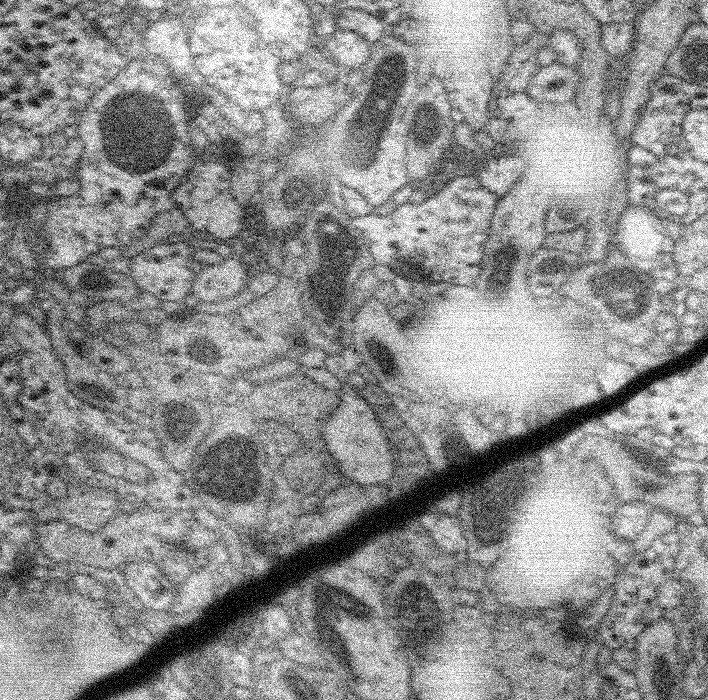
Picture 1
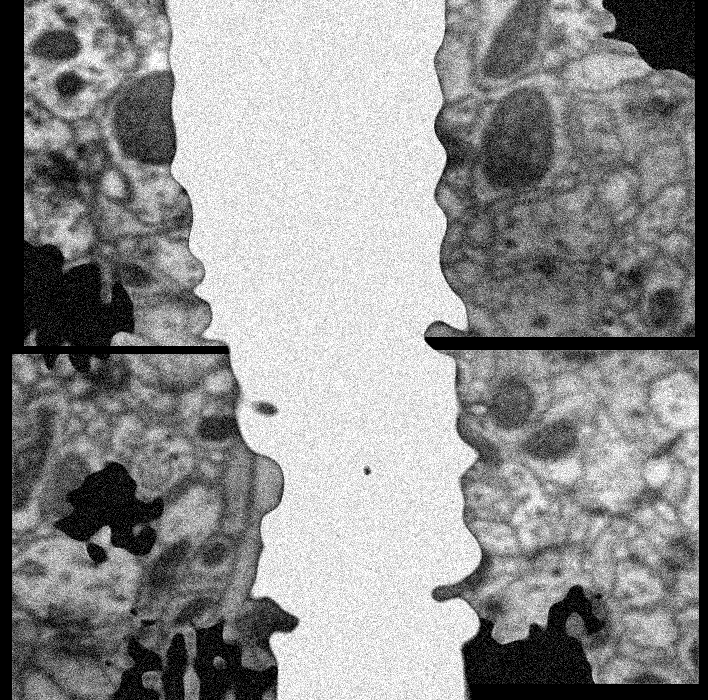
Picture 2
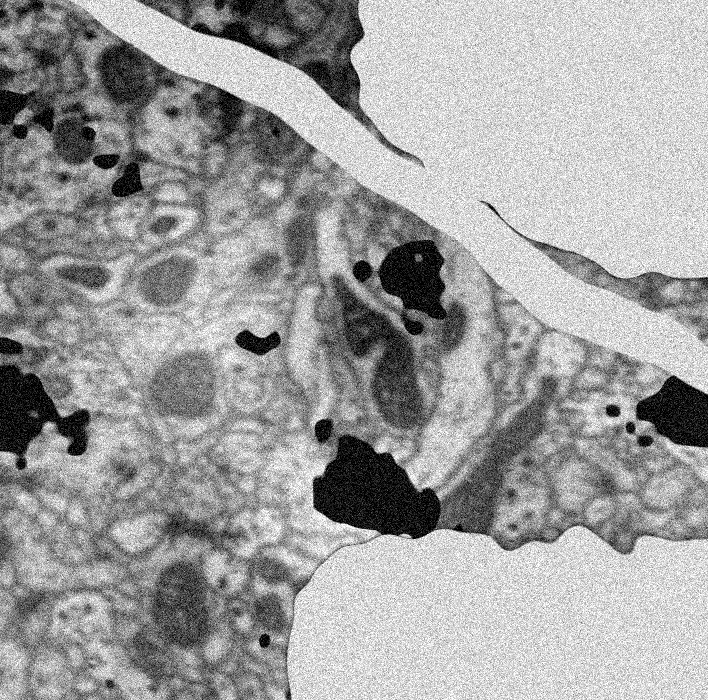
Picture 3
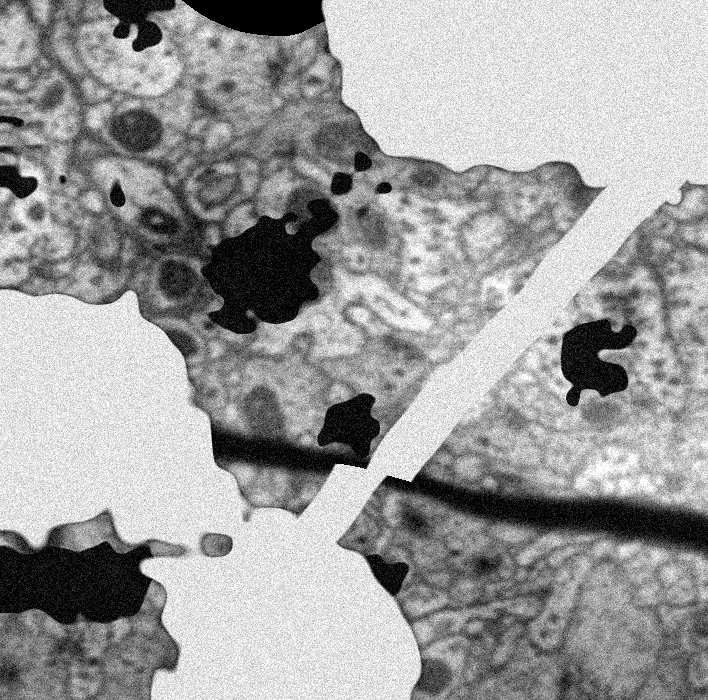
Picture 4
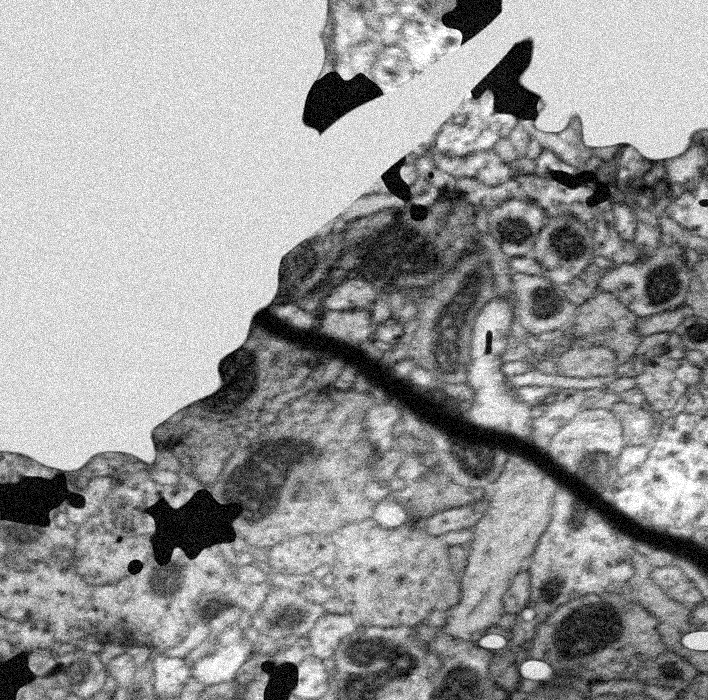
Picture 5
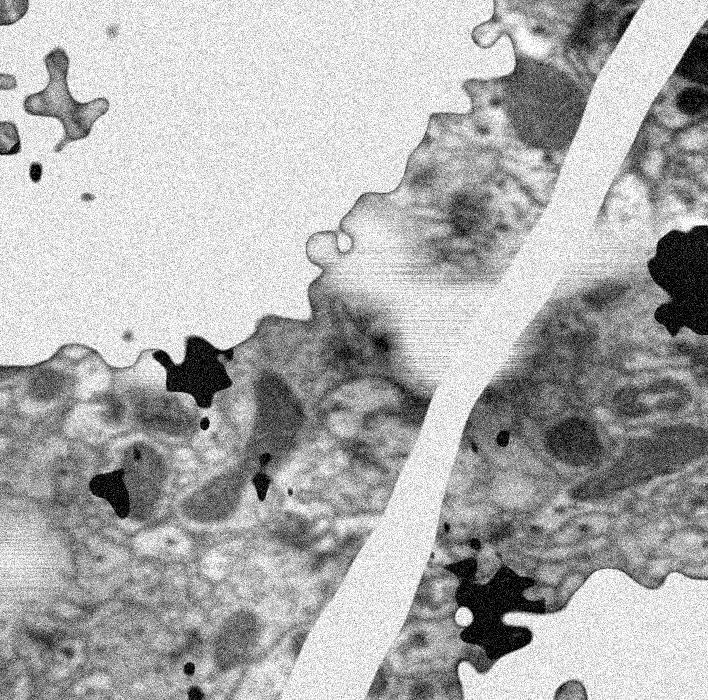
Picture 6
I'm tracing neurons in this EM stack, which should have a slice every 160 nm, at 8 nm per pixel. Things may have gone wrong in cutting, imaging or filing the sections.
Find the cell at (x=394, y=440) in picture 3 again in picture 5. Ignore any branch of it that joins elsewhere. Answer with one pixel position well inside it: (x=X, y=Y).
(x=462, y=518)

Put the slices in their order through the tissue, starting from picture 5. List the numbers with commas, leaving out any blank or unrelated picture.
5, 3, 1, 2, 6, 4

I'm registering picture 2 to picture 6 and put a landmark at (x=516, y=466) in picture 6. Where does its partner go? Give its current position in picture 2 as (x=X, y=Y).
(x=558, y=439)

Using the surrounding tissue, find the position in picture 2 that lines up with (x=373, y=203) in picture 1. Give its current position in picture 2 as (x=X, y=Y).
(x=23, y=544)

